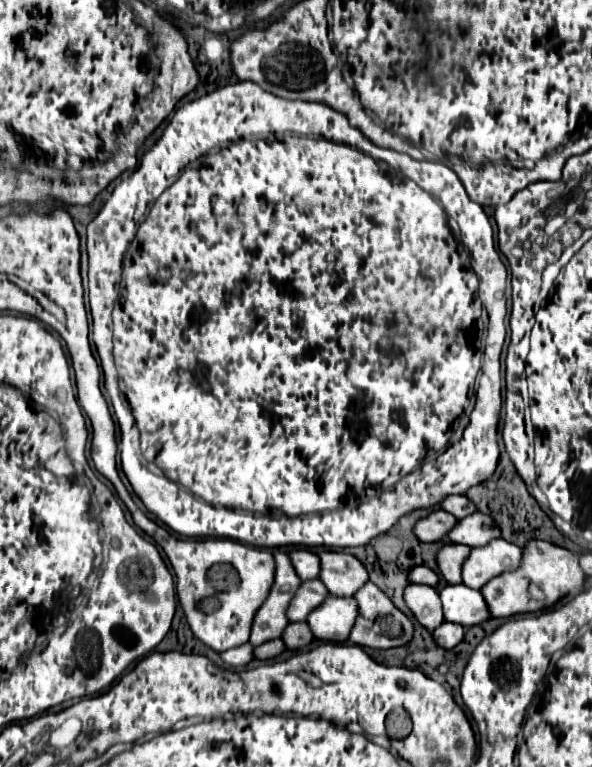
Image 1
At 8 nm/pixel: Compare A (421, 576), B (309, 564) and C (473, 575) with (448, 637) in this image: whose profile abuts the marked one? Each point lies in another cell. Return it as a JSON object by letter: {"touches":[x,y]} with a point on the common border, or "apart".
{"A":"apart","B":"apart","C":"apart"}

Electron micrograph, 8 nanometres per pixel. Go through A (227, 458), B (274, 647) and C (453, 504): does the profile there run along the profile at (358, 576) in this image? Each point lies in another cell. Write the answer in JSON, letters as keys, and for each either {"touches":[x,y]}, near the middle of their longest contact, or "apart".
{"A":{"touches":[334,549]},"B":"apart","C":"apart"}

